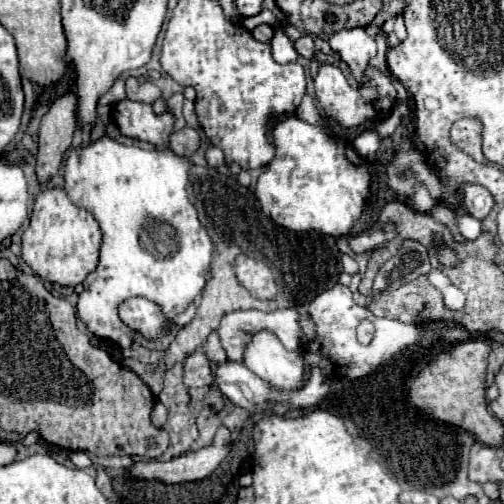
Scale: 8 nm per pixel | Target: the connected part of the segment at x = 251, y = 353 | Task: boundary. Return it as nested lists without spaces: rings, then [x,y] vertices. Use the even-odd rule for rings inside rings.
[[[259,330],[251,336],[243,352],[243,364],[275,388],[297,388],[303,384],[301,354],[287,350],[269,330]]]

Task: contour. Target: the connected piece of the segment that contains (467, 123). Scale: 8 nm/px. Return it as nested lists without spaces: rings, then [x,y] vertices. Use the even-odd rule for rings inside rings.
[[[463,118],[453,124],[451,128],[451,140],[457,148],[471,154],[477,162],[489,164],[489,160],[481,152],[481,140],[483,140],[483,126],[475,118]]]

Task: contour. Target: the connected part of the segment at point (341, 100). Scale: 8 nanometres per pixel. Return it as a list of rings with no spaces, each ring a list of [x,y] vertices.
[[[323,64],[319,68],[319,74],[315,76],[315,96],[319,104],[323,106],[327,116],[333,116],[339,120],[345,128],[357,128],[359,124],[367,120],[383,120],[391,114],[393,104],[397,100],[397,92],[391,84],[389,78],[385,78],[379,70],[374,67],[367,69],[367,82],[361,84],[359,88],[351,88],[349,82],[345,80],[343,72],[335,64]]]

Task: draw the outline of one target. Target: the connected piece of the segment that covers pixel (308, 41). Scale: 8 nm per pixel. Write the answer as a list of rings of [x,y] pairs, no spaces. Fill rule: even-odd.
[[[303,34],[297,42],[295,42],[295,50],[297,54],[301,54],[303,58],[311,60],[315,55],[315,45],[311,34]]]

